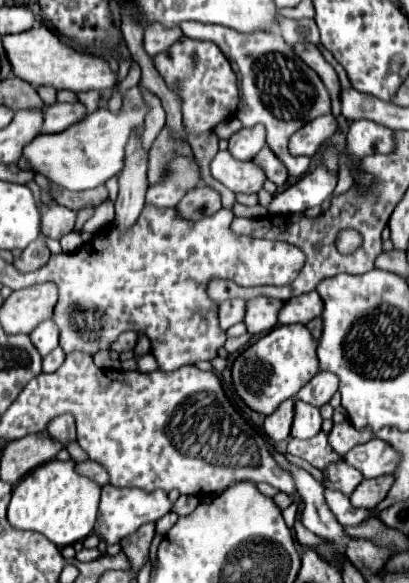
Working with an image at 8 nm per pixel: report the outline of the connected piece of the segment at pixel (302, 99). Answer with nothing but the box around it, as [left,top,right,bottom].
[182,21,330,177]

